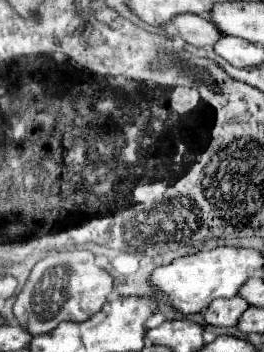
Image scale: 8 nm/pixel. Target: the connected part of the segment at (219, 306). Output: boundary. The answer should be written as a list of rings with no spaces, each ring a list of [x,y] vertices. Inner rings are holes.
[[[239,296],[219,298],[205,310],[205,322],[211,326],[235,326],[239,316],[247,310],[247,302]]]

